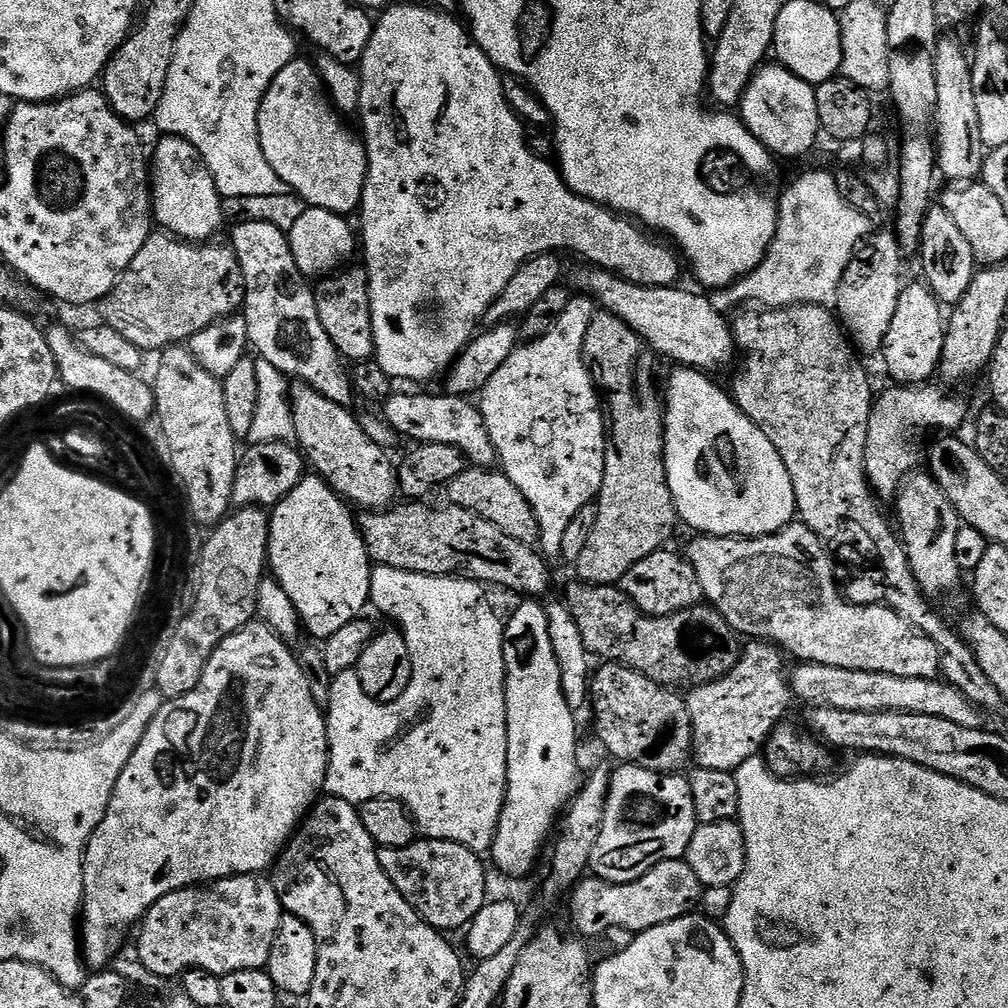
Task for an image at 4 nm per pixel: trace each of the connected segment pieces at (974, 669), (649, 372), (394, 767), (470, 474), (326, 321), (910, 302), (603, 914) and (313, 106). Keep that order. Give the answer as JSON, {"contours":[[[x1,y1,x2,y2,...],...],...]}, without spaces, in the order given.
{"contours":[[[795,304,789,308,752,311,756,312,748,312,731,321,738,367,735,369,737,372,732,380,730,395,746,414,746,418,750,418,750,422,754,422,754,426,758,426,758,430,770,438,774,450,778,450,794,486,799,523,814,530,814,534,818,534,829,545,841,544,844,548,853,548,877,568,876,576,856,576,849,582,848,588,846,584,846,596,851,603,885,604,887,608,893,608,899,616,910,621,917,632,926,634,926,638,938,646,940,670,947,683,962,690,962,694,966,694,966,698,970,698,980,708,991,710,1001,707,1005,703,1002,694,998,694,994,682,990,682,990,678,986,678,986,673,982,671,982,666,978,666,974,650,953,625,951,628,928,605,931,604,929,597,925,596,910,570,908,555,899,535,880,513,881,505,868,486,864,473,864,451,874,391,872,392,872,380,864,369,864,360,853,347,839,319,829,309,817,304]],[[603,310,597,311,590,322,590,330,586,330,584,364,606,405,610,446,606,450,606,470,600,494,594,501,597,508,594,530,574,563,574,570,580,575,577,577,586,584,619,585,630,566,642,562,642,558,661,551,667,545,664,543,671,538,672,531,678,525,664,461,664,408,661,393,656,393,656,362,657,354,638,333,626,326,626,322,622,322,622,318]],[[378,564,373,567,370,578,371,607,377,608,392,620,404,620,402,631,404,641,410,650,411,680,406,690,394,702,379,704,362,690,362,682,355,670,343,672,332,678,330,706,326,710,328,721,328,773,324,779,324,792,354,805,362,805,367,800,398,800,408,809,417,829,427,839,449,840,466,846,471,852,484,854,489,851,496,837,496,827,502,814,508,786,508,731,506,730,506,662,504,661,504,625,498,613,488,601,485,585,475,580,460,580,457,576,431,576,410,570,398,570,394,566]],[[465,467,464,472,446,486,447,492,447,503,451,507,470,510,486,518,486,522,494,522,494,526,498,526,502,534,510,534,510,538,518,538,518,542,523,544,535,545,539,541,538,518,534,516,530,502,526,502,526,494,522,494,522,490,518,490,518,486,514,486,514,482,510,482,510,478,502,470,495,467]],[[352,267,337,270,331,276,323,277,315,285,318,318,322,322,322,330,326,330,326,334,330,334,330,342,334,342,334,346,345,361,371,361,375,357,376,347,374,346,374,326,370,314,368,273,364,271,363,267]],[[905,283,900,289,900,297,886,332,882,357,888,372,900,386,927,384,937,375,940,355,944,345,946,312,928,285]],[[687,859,658,862,658,866,646,870,646,874,634,882,615,884,589,875,574,889,576,913,572,920,576,923,575,931,584,938,603,937,610,926,619,926,639,934,695,913,701,907,704,892,704,885,700,883,698,874,690,870]],[[297,58,291,60,270,82,270,90,260,103,258,110,258,138,262,146,262,154,266,154,266,162,274,166,274,174,286,182,289,189,308,206,325,208,337,212,339,216,348,218,359,209,362,194,366,186,368,173,368,149,364,141,343,124,341,113,337,112,322,81,316,71,316,65,310,59]]]}

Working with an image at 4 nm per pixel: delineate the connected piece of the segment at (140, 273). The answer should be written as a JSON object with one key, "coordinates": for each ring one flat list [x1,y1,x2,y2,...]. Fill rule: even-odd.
{"coordinates":[[163,230,153,231,146,246,102,301,103,323,118,330,145,353,180,346,198,330,235,316,244,307,244,275,236,251,227,243,193,242]]}

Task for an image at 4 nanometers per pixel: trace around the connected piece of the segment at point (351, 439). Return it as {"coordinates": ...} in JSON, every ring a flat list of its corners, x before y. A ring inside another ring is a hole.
{"coordinates":[[293,383,290,388,292,397,292,413,294,414,294,430,296,431,295,443,304,453,305,461,310,465,311,471,317,476,324,477,328,485,343,496,349,505,360,510,384,510,397,499,398,472,385,449,378,445,366,434,359,419,348,413,349,409,338,402,330,402,330,398,314,390,309,384]]}

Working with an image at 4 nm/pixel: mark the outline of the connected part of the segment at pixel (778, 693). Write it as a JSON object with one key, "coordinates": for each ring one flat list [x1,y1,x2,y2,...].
{"coordinates":[[752,642,749,645,736,666,735,674,703,684,687,693,686,703,692,723,691,759,697,768,735,773,736,768,746,762,746,758,757,755,763,749,768,742,768,735,787,717,784,715,787,714,788,707,794,704,792,685,786,675,786,668,784,672,785,653,777,645,767,642]]}

